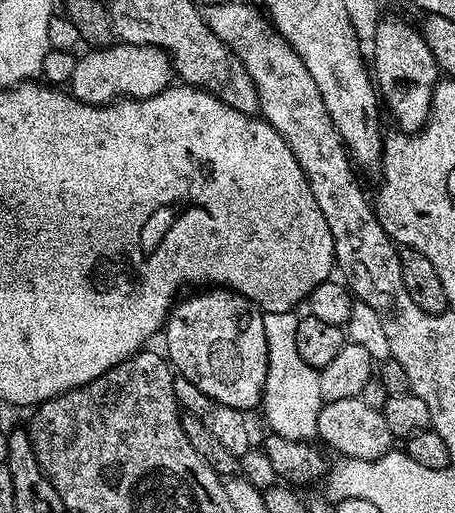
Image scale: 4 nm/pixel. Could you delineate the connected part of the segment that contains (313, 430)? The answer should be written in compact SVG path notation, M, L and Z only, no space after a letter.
M287 312L265 313L265 338L267 339L267 379L263 410L265 421L272 432L295 441L309 441L317 437L317 412L322 407L319 395L319 372L299 359L295 347L295 332L299 315Z

